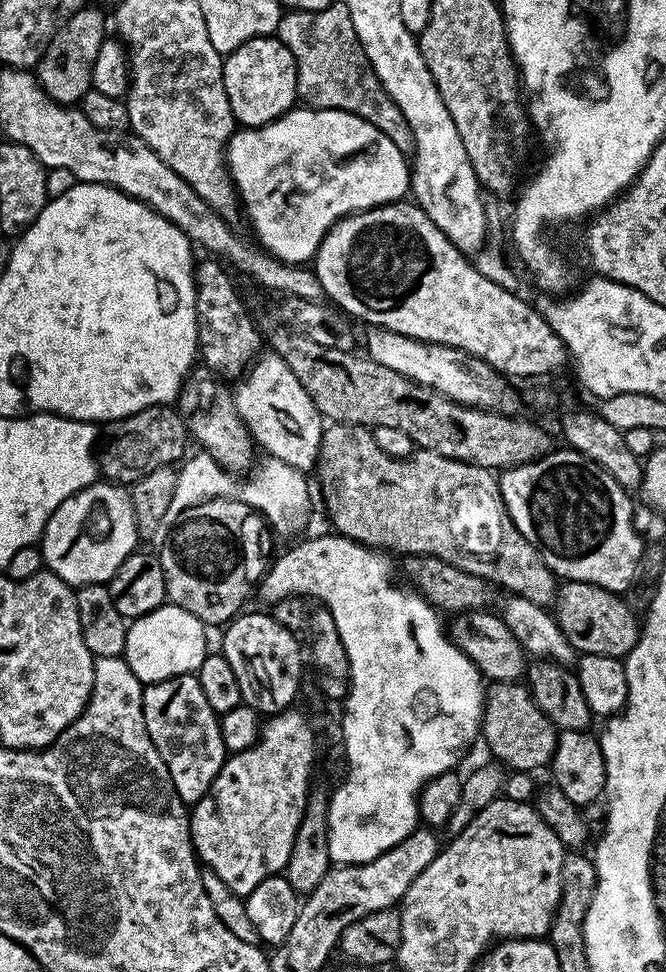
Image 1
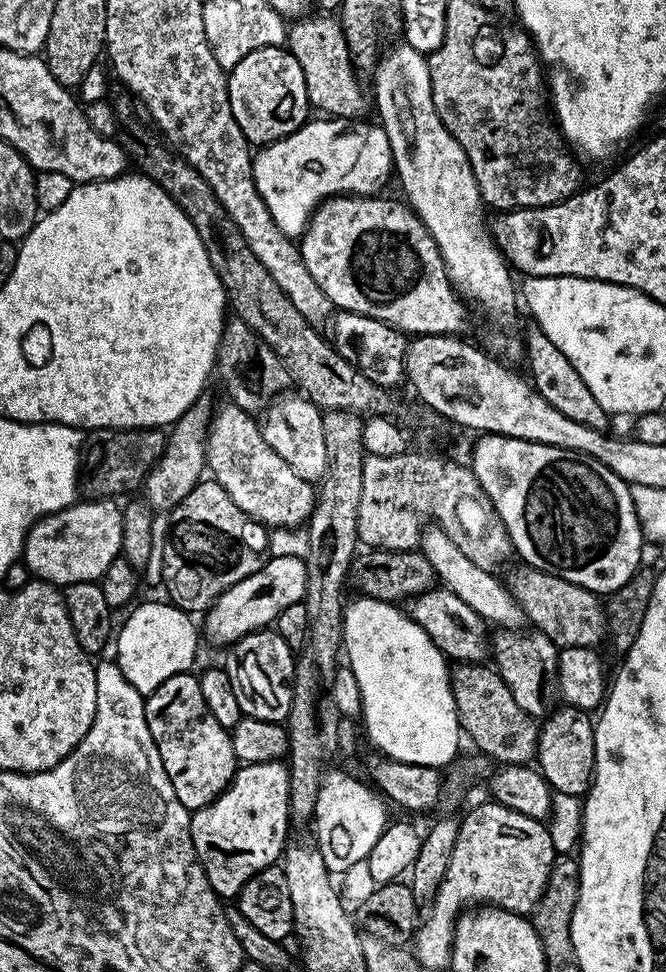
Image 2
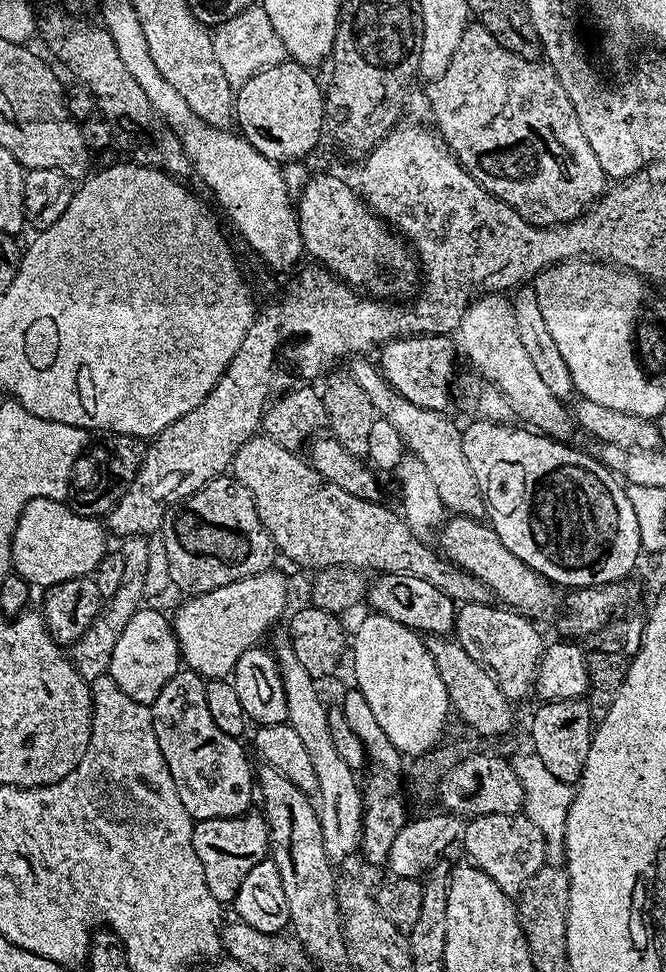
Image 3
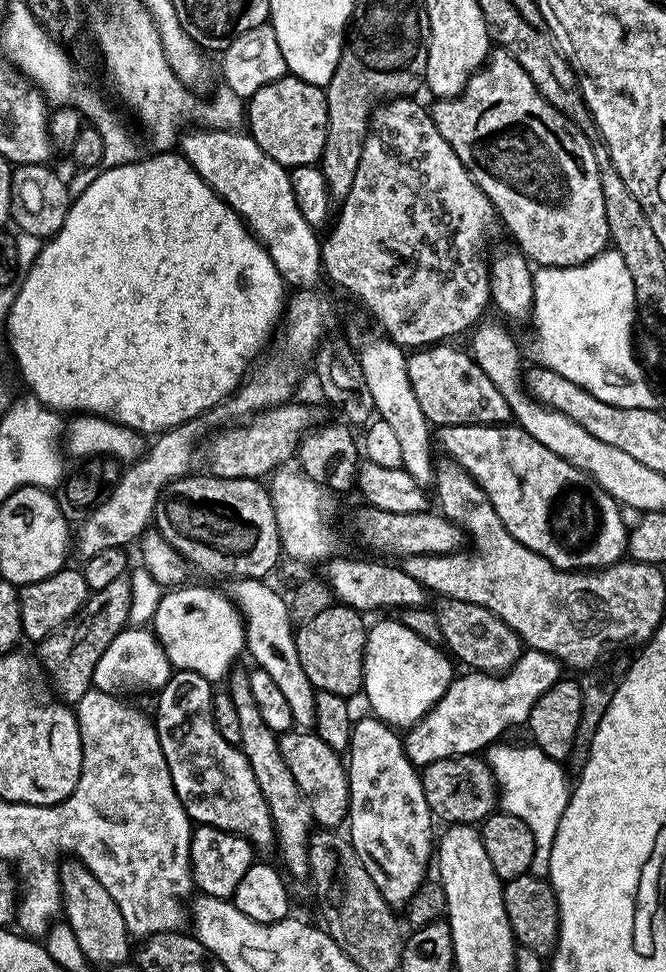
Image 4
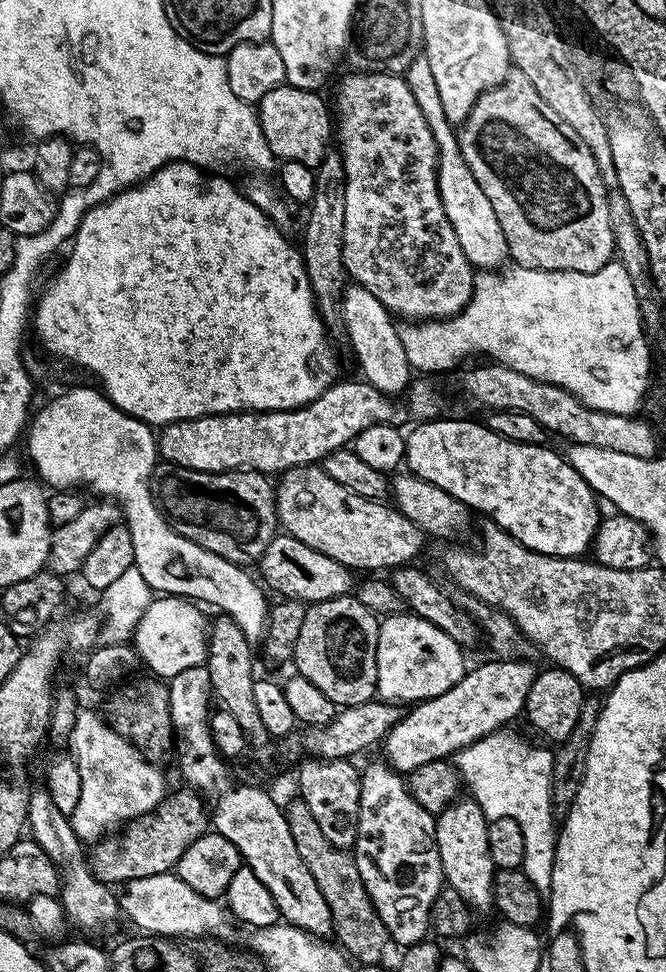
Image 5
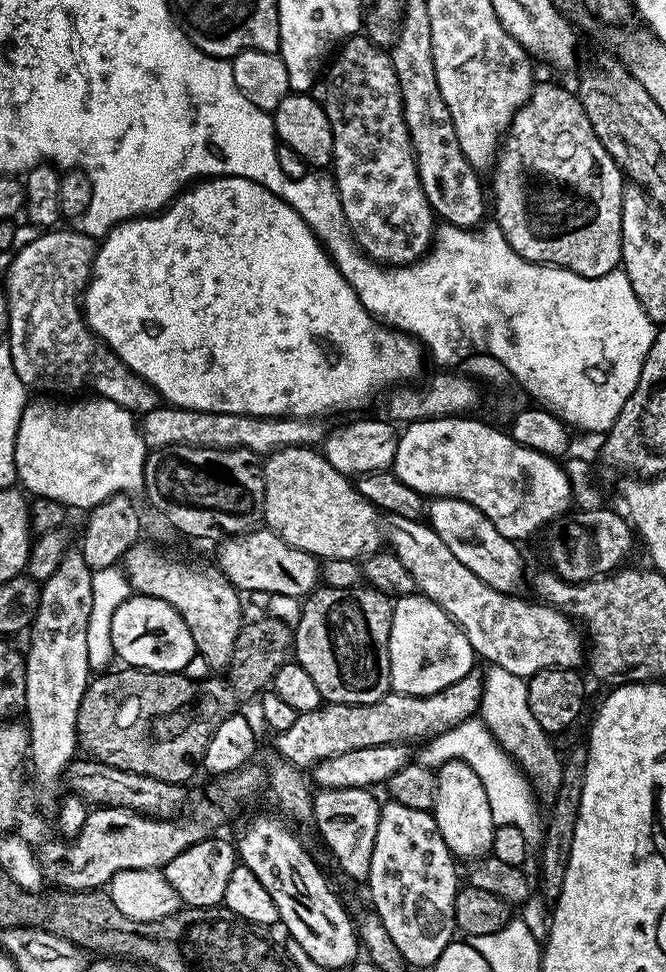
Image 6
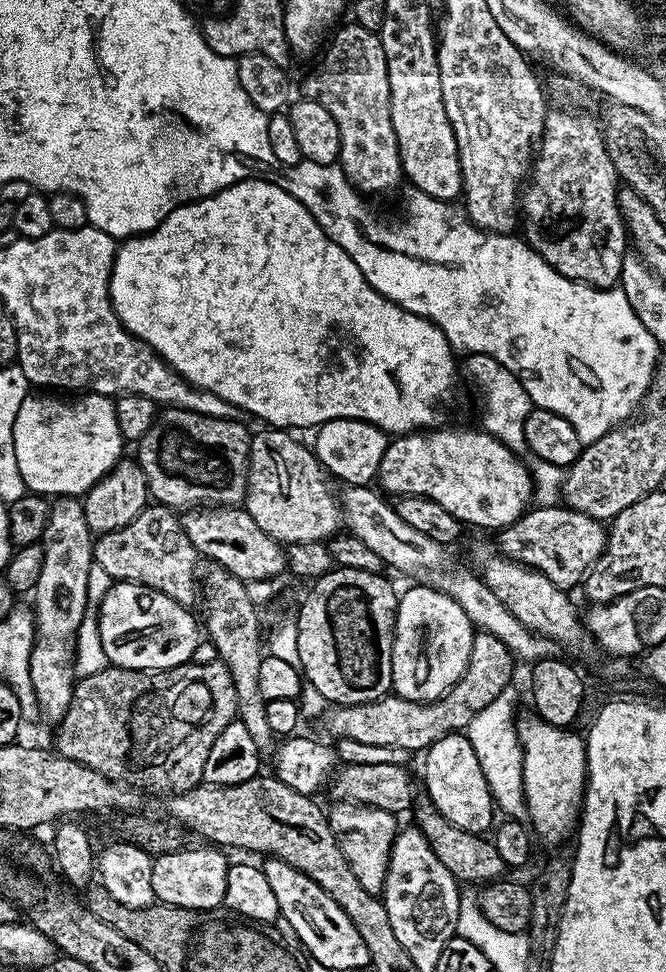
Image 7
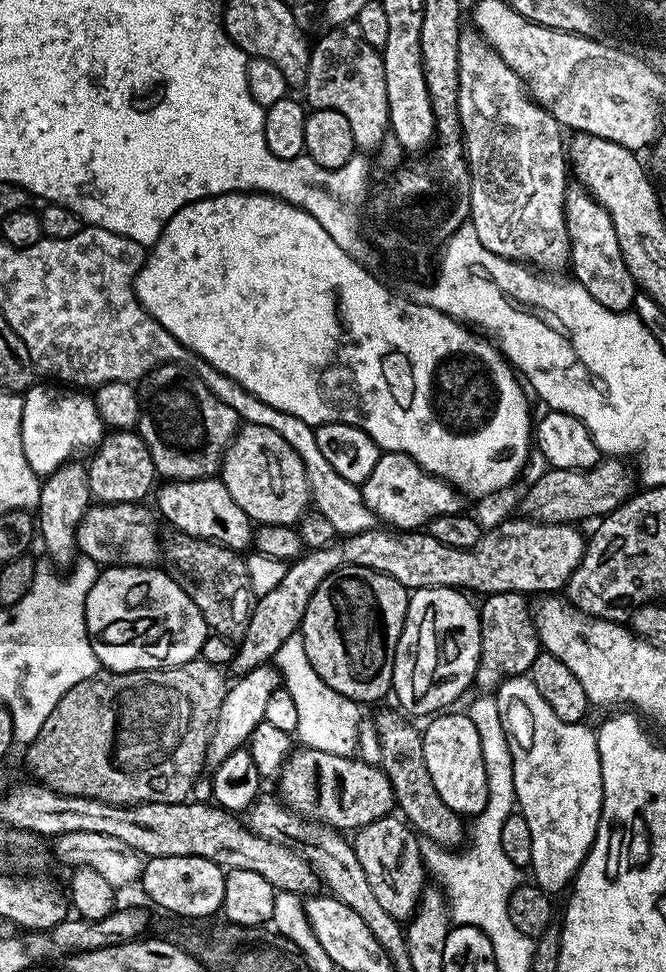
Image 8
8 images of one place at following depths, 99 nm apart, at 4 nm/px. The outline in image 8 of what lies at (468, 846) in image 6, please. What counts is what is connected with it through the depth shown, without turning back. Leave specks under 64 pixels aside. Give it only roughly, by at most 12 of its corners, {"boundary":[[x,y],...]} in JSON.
{"boundary":[[441,711],[423,725],[426,770],[450,810],[488,801],[482,728]]}

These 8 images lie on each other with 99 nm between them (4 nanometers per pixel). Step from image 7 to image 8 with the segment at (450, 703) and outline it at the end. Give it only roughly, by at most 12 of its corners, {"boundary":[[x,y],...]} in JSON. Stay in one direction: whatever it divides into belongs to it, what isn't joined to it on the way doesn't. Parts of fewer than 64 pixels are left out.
{"boundary":[[493,592],[480,613],[475,687],[531,673],[542,650],[530,600]]}

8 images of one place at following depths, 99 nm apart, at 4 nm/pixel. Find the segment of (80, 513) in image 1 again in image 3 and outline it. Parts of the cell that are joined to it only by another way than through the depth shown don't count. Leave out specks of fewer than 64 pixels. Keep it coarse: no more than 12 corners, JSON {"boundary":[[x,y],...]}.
{"boundary":[[34,498],[12,531],[11,571],[47,590],[95,573],[106,528]]}

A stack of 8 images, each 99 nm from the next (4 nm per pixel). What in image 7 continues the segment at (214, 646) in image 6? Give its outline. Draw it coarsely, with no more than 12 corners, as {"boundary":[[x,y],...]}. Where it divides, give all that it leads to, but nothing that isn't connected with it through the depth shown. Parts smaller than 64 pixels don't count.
{"boundary":[[149,503],[96,536],[92,559],[185,606],[197,550],[181,517]]}

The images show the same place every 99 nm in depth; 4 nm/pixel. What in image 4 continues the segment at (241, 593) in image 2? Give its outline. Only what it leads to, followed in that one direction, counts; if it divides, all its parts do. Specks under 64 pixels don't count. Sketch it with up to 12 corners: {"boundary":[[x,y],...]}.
{"boundary":[[165,591],[150,628],[173,669],[223,681],[245,651],[222,591]]}

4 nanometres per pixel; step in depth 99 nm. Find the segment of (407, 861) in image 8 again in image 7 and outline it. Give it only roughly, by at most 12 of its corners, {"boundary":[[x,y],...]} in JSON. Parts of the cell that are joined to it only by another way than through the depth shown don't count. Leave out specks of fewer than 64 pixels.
{"boundary":[[336,802],[328,825],[370,894],[384,875],[397,817]]}

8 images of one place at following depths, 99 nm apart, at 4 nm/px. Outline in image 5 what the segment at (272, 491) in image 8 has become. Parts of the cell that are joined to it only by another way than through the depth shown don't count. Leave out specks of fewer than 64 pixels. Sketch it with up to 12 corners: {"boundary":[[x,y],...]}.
{"boundary":[[320,466],[274,488],[279,527],[365,573],[415,561],[420,527]]}

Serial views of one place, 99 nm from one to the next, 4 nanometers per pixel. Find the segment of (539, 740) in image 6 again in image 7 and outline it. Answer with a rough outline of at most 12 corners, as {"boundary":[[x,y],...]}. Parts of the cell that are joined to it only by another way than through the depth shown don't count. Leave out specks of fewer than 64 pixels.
{"boundary":[[511,691],[478,721],[478,751],[497,809],[528,815]]}

